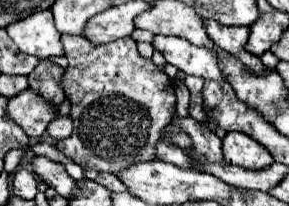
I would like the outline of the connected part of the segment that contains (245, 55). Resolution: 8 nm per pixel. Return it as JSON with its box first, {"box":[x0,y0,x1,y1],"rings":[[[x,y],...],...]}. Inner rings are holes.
{"box":[204,19,264,71],"rings":[[[204,19],[204,27],[206,27],[206,33],[208,37],[218,45],[222,47],[224,51],[228,51],[230,55],[234,55],[238,61],[242,61],[248,69],[252,71],[262,71],[264,65],[260,59],[256,59],[254,55],[250,55],[244,45],[248,41],[248,27],[228,27],[228,25],[222,25],[214,19]]]}

